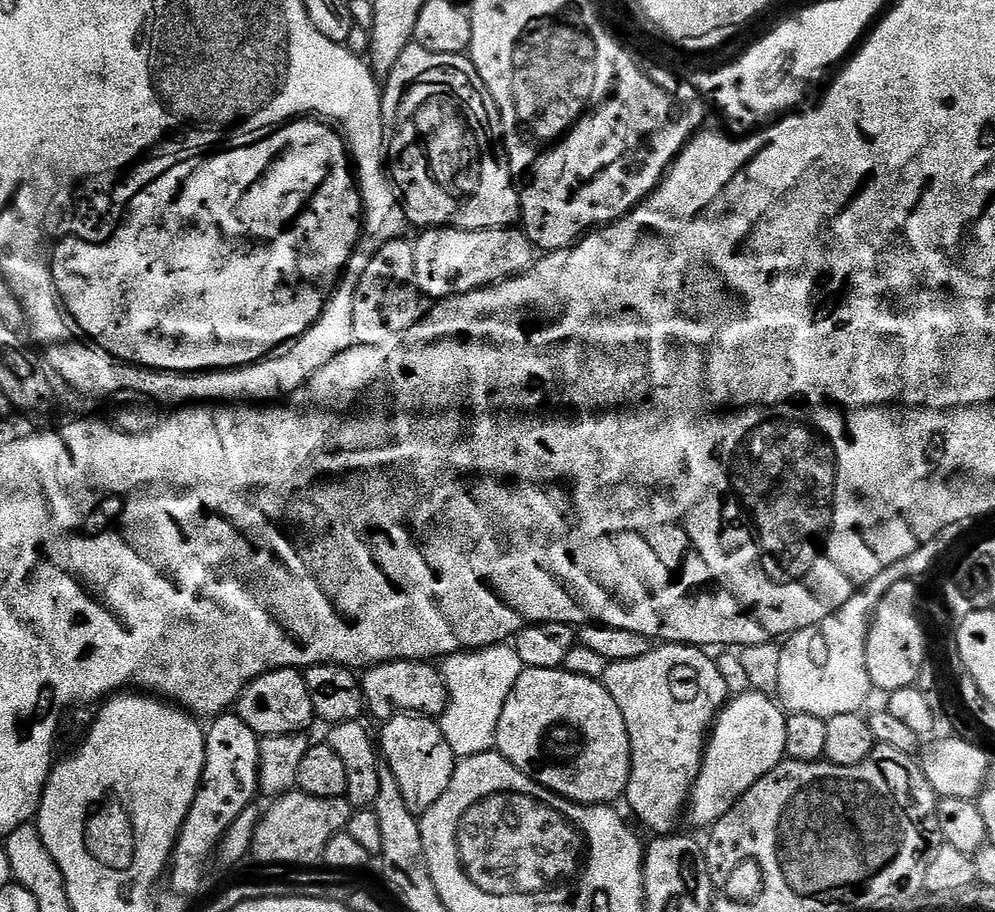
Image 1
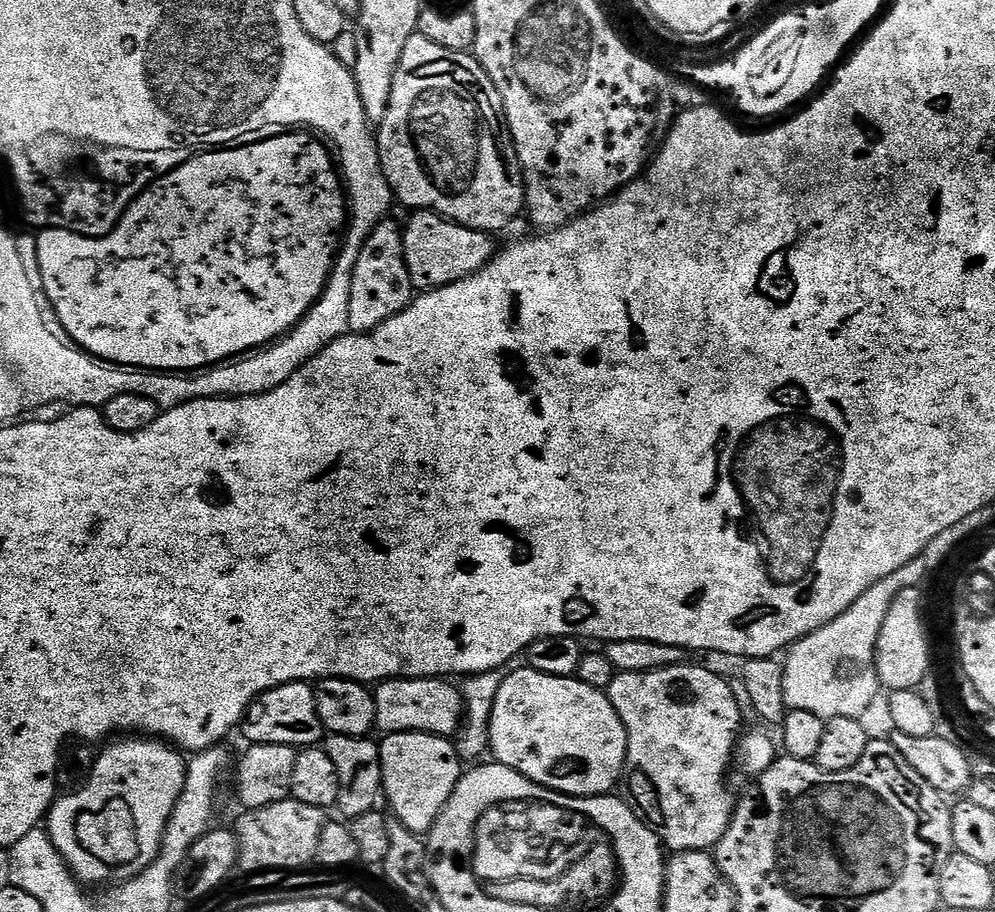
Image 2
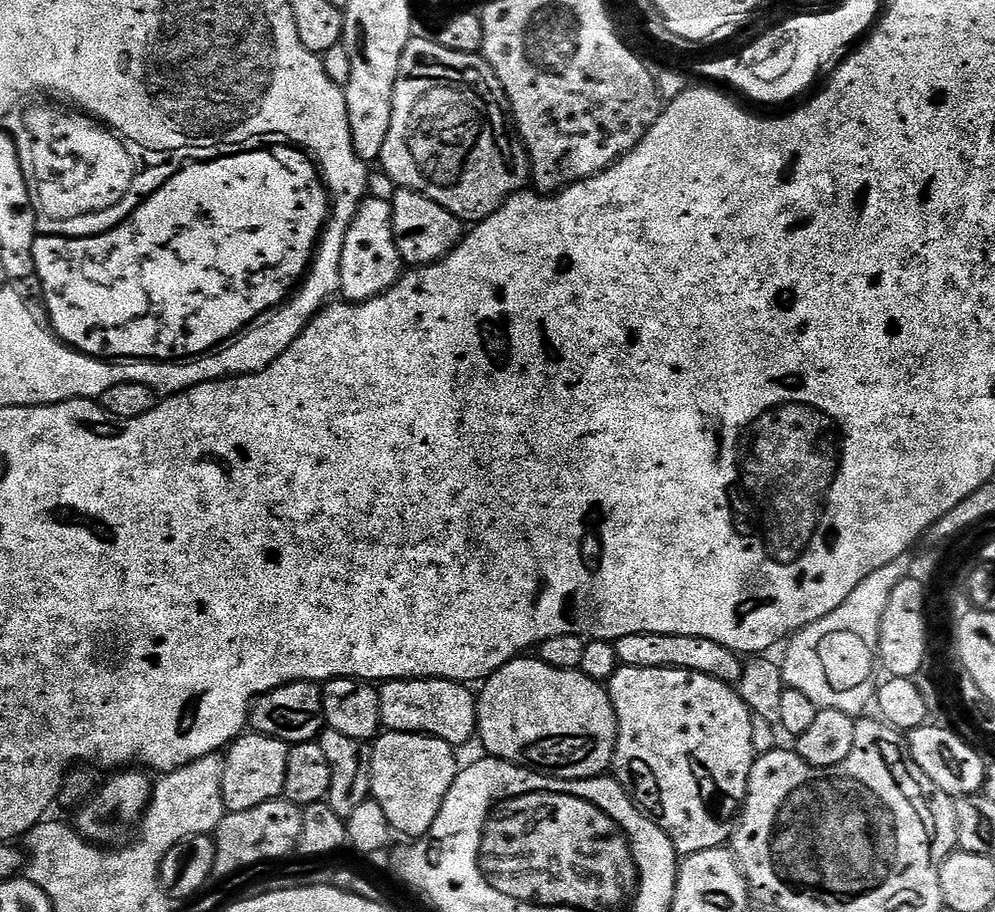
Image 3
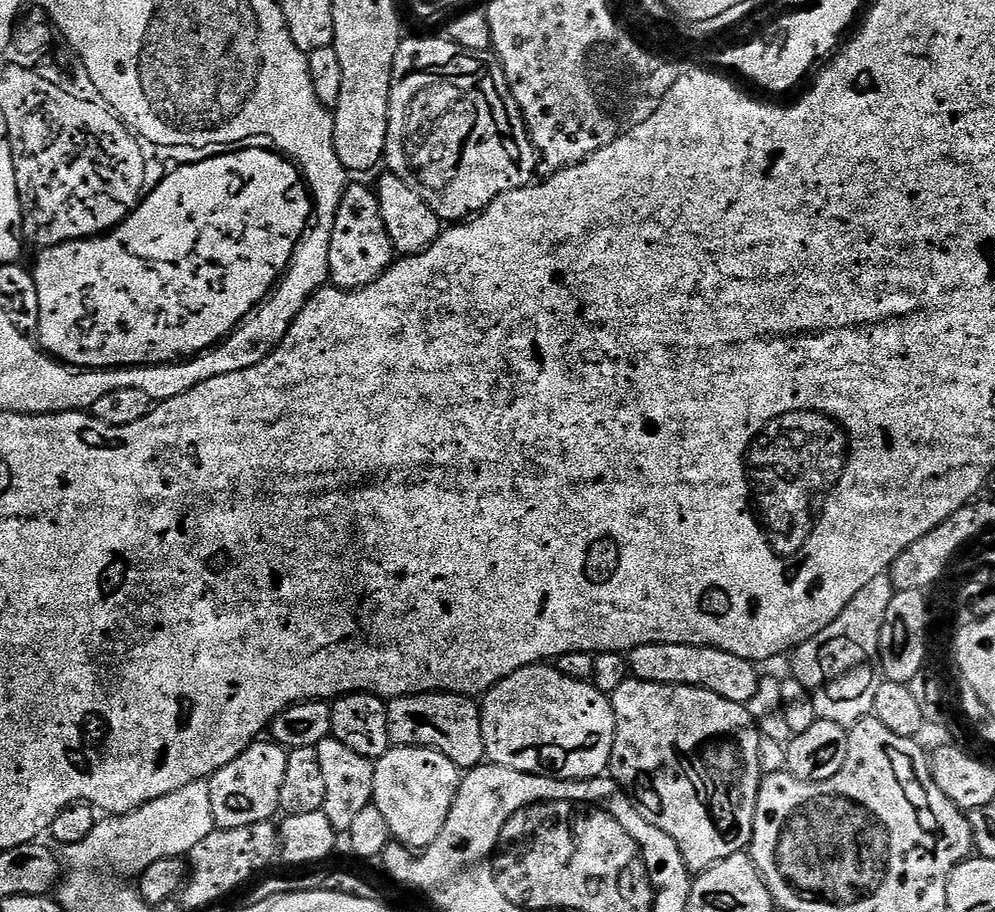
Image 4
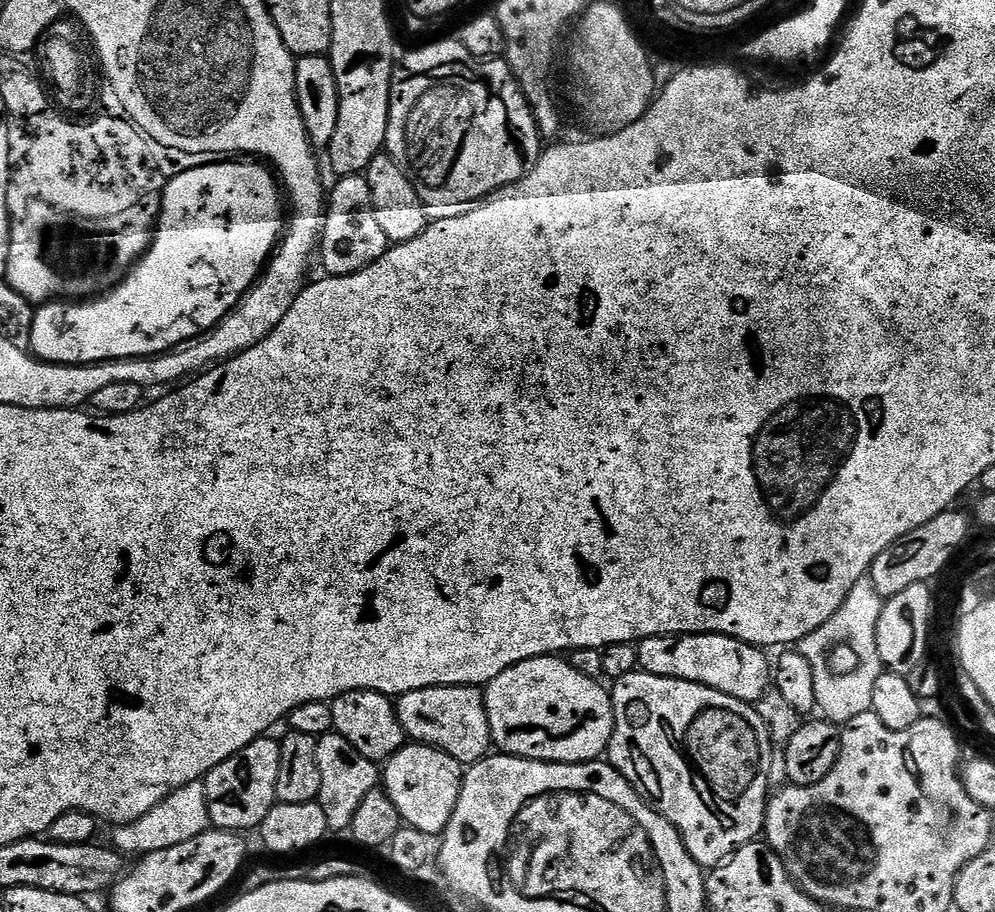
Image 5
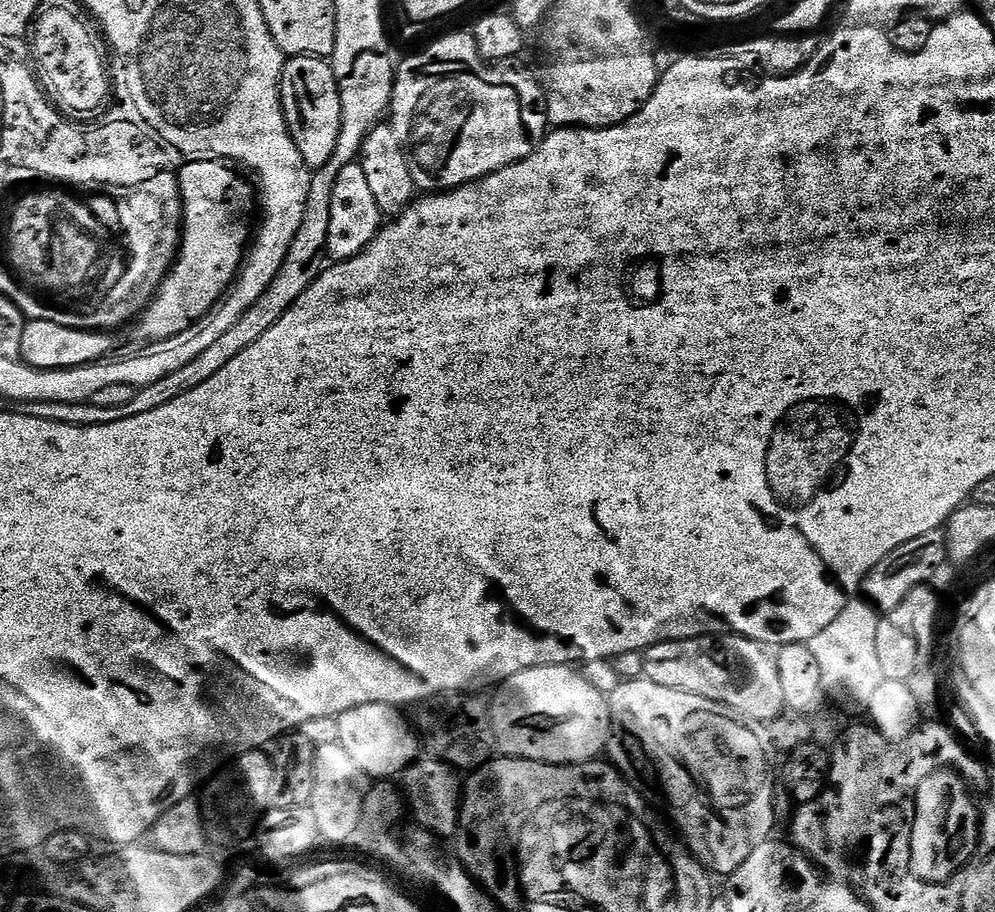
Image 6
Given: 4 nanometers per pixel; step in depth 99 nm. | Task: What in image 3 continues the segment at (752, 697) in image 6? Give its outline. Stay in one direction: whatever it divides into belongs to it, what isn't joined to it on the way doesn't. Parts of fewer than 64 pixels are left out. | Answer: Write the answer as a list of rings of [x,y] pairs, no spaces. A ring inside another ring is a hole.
[[[632,634],[615,641],[616,653],[625,668],[681,668],[710,678],[718,678],[723,684],[739,685],[744,674],[744,664],[737,653],[718,642],[706,638],[690,638],[674,634]]]

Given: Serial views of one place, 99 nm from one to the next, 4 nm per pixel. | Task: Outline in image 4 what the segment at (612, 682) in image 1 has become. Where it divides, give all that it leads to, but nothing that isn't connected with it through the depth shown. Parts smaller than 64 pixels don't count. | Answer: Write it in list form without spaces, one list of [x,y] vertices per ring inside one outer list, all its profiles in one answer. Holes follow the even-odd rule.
[[[635,678],[622,682],[622,686],[618,686],[618,690],[611,693],[610,699],[616,715],[616,737],[614,738],[614,750],[610,765],[611,779],[615,780],[632,797],[633,801],[651,817],[652,824],[658,826],[658,830],[662,830],[670,838],[674,838],[682,858],[688,864],[689,873],[699,874],[708,869],[710,865],[745,851],[752,842],[754,810],[758,806],[758,790],[762,779],[760,770],[760,741],[762,737],[756,723],[752,721],[747,707],[738,702],[730,702],[705,688],[695,688],[689,684],[655,684]]]

